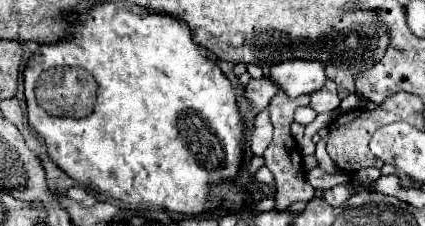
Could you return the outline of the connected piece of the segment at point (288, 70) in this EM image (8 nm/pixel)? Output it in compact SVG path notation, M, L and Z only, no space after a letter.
M287 60L271 68L271 78L287 96L295 98L321 90L327 74L319 60Z

